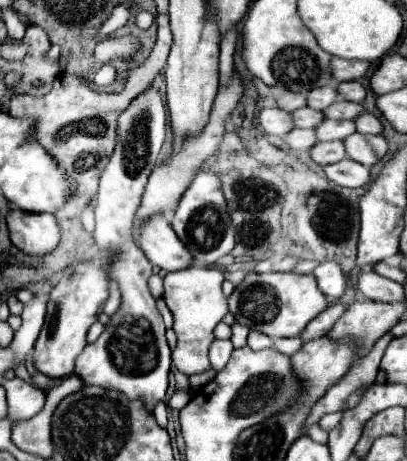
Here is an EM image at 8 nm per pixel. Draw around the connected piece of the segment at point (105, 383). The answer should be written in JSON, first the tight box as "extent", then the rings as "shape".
{"extent":[75,89,171,413],"shape":[[[149,89],[147,93],[139,95],[119,115],[119,123],[117,123],[119,141],[117,141],[117,147],[115,147],[115,153],[113,153],[109,165],[105,167],[105,171],[101,175],[99,193],[97,193],[97,201],[95,201],[97,227],[95,227],[93,237],[95,237],[97,247],[115,251],[115,259],[117,261],[111,263],[109,275],[111,275],[111,279],[115,279],[119,283],[123,301],[121,301],[119,311],[111,317],[109,325],[105,325],[105,331],[101,333],[101,337],[95,343],[91,343],[91,345],[87,345],[83,349],[83,353],[79,355],[79,359],[75,363],[75,375],[79,375],[85,385],[97,385],[97,387],[103,387],[103,389],[115,389],[115,391],[123,393],[125,397],[129,397],[131,401],[139,399],[139,401],[143,401],[143,407],[149,413],[153,413],[155,405],[165,399],[165,391],[169,387],[171,349],[169,349],[167,339],[165,339],[163,319],[161,319],[161,315],[159,315],[159,311],[155,307],[153,295],[147,289],[147,279],[151,277],[151,263],[145,257],[145,253],[135,245],[133,233],[131,233],[131,225],[133,225],[135,211],[137,211],[137,207],[141,203],[141,195],[143,195],[143,189],[147,185],[147,177],[151,175],[151,171],[155,167],[155,161],[157,161],[157,155],[159,155],[159,149],[161,149],[161,145],[165,141],[165,129],[167,129],[167,115],[165,115],[165,109],[163,109],[163,101],[161,101],[161,97],[159,97],[159,93],[155,89]]]}

